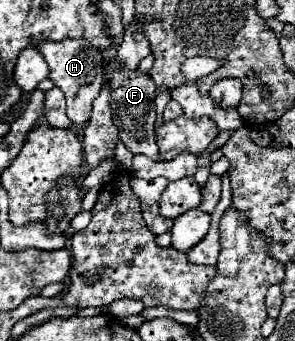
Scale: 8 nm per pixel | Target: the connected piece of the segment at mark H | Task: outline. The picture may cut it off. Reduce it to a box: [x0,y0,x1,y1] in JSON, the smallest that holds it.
[37,39,103,125]

